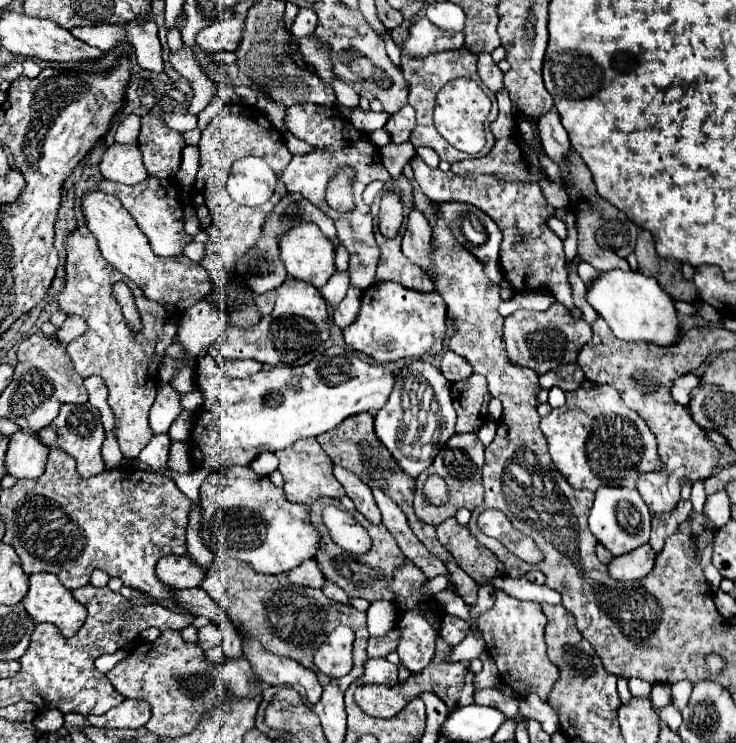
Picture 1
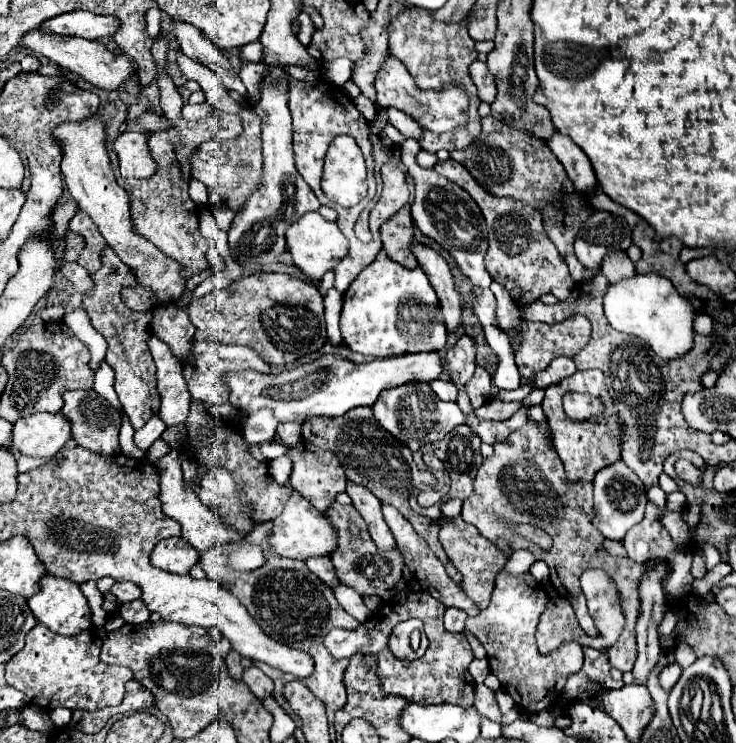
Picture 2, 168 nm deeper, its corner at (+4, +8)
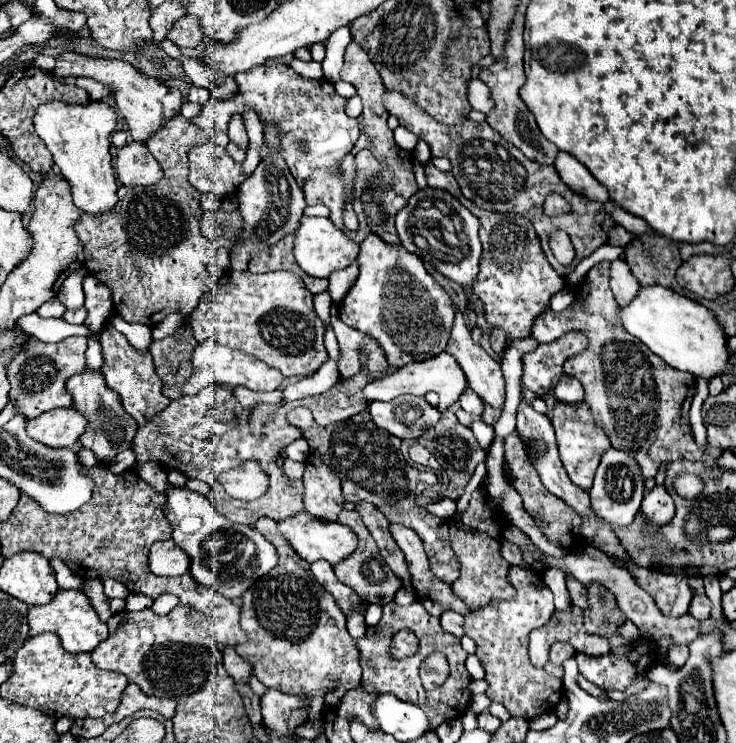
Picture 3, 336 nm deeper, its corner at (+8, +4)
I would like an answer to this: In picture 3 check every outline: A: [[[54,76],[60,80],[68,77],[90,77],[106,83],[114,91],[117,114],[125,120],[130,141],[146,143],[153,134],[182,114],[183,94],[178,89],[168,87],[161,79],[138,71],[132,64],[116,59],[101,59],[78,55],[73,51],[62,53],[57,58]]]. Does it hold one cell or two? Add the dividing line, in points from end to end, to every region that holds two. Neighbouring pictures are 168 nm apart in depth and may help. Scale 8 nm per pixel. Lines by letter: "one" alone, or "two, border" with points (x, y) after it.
A: one

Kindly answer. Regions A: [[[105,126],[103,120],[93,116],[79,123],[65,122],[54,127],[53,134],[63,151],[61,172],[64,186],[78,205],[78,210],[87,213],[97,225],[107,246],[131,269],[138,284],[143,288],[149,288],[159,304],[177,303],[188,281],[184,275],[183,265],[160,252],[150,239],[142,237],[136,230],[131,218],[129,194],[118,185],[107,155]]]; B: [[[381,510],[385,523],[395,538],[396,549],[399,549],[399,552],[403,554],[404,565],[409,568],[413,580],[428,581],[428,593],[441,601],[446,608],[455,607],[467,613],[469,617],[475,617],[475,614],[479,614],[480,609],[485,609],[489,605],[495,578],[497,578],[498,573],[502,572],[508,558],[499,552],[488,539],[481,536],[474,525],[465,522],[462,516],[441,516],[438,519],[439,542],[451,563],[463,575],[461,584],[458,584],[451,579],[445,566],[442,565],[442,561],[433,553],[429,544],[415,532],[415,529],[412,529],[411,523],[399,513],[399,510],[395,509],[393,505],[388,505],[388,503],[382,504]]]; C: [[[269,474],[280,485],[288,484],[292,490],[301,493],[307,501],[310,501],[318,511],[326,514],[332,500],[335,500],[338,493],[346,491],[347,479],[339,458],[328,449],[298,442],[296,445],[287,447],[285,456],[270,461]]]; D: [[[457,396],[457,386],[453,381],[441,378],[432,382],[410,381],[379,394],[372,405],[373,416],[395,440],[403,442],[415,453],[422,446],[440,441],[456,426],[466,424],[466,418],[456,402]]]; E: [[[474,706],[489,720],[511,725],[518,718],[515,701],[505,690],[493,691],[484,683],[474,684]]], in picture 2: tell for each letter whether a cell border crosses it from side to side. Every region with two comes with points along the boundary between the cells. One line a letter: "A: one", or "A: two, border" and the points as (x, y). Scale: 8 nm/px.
A: one
B: two, border (460, 584), (460, 588), (479, 609)
C: two, border (285, 455), (291, 463), (290, 475), (287, 478), (288, 483)
D: two, border (431, 382), (430, 387), (442, 400), (455, 402)
E: two, border (496, 692), (496, 703), (501, 712), (502, 722)

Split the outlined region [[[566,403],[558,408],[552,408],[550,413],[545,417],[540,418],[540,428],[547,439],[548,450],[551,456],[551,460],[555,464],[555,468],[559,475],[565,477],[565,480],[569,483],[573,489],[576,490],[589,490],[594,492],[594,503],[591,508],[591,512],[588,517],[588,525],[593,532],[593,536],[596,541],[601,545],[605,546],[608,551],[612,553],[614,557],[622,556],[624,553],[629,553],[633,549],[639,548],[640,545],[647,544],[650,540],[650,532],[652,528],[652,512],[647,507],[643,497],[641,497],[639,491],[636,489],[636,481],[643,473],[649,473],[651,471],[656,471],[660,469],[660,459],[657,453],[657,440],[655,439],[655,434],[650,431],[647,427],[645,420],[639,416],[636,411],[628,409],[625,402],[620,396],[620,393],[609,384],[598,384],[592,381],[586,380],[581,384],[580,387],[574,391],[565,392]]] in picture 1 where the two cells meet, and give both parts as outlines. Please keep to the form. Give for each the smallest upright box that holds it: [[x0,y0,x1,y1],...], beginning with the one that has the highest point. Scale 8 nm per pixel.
[[540,380,660,492],[588,486,652,557]]

